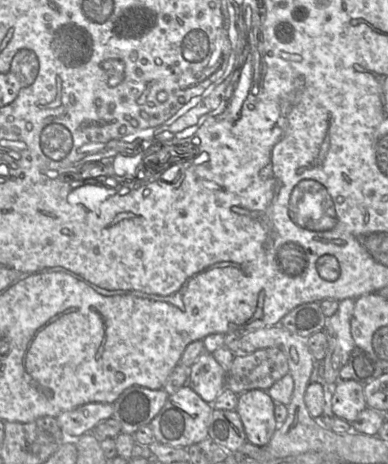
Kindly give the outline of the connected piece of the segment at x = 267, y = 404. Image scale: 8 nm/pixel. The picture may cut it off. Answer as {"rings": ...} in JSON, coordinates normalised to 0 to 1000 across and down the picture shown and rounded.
{"rings":[[[649,838],[613,851],[608,888],[634,935],[634,948],[665,963],[683,963],[714,925],[706,901],[711,866],[688,843]]]}

